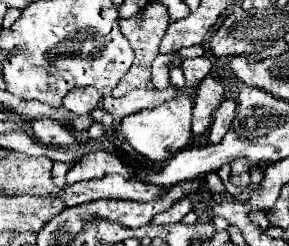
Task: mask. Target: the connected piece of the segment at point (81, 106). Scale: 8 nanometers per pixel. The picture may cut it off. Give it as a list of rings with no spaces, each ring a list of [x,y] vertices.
[[[77,87],[65,95],[63,107],[77,115],[89,115],[97,107],[99,99],[101,95],[93,87]]]

